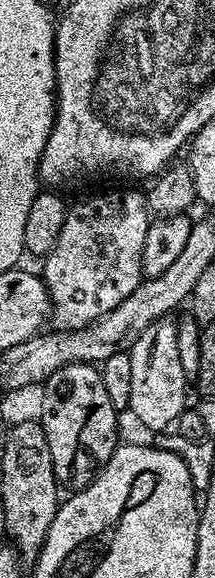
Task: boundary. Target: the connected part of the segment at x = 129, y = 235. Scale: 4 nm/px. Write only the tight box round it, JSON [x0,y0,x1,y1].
[42,188,149,329]

